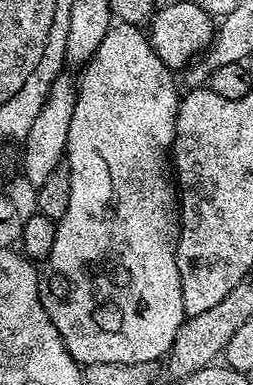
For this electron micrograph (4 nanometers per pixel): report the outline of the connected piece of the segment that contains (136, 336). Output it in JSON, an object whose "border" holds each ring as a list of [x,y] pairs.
{"border":[[[111,23],[108,34],[104,34],[104,42],[96,46],[96,50],[90,55],[81,72],[82,81],[79,79],[76,84],[78,97],[72,110],[72,126],[68,126],[68,142],[64,157],[72,178],[72,195],[68,197],[68,210],[64,210],[64,218],[57,221],[58,229],[56,242],[52,242],[52,254],[48,254],[48,258],[40,268],[38,277],[40,302],[52,326],[56,326],[68,354],[72,354],[72,358],[80,366],[104,362],[154,364],[158,359],[161,361],[170,351],[180,326],[188,318],[184,310],[184,298],[180,294],[180,270],[176,266],[176,250],[180,235],[180,196],[172,179],[170,161],[180,91],[178,92],[177,86],[174,85],[175,73],[168,66],[164,66],[164,62],[160,62],[156,50],[152,50],[149,35],[137,24]]]}

